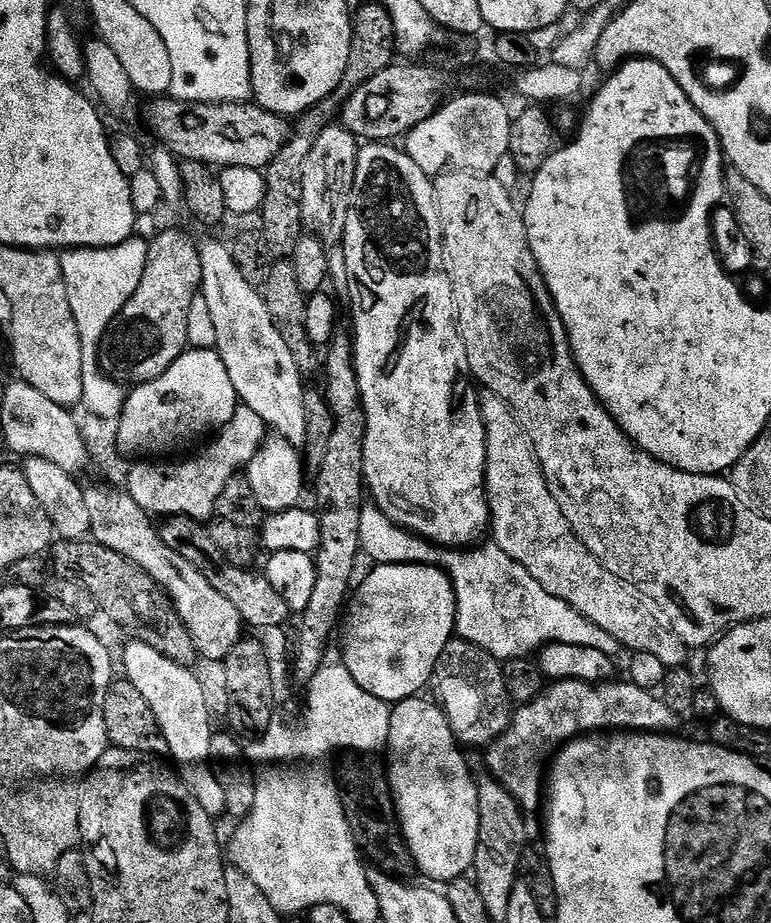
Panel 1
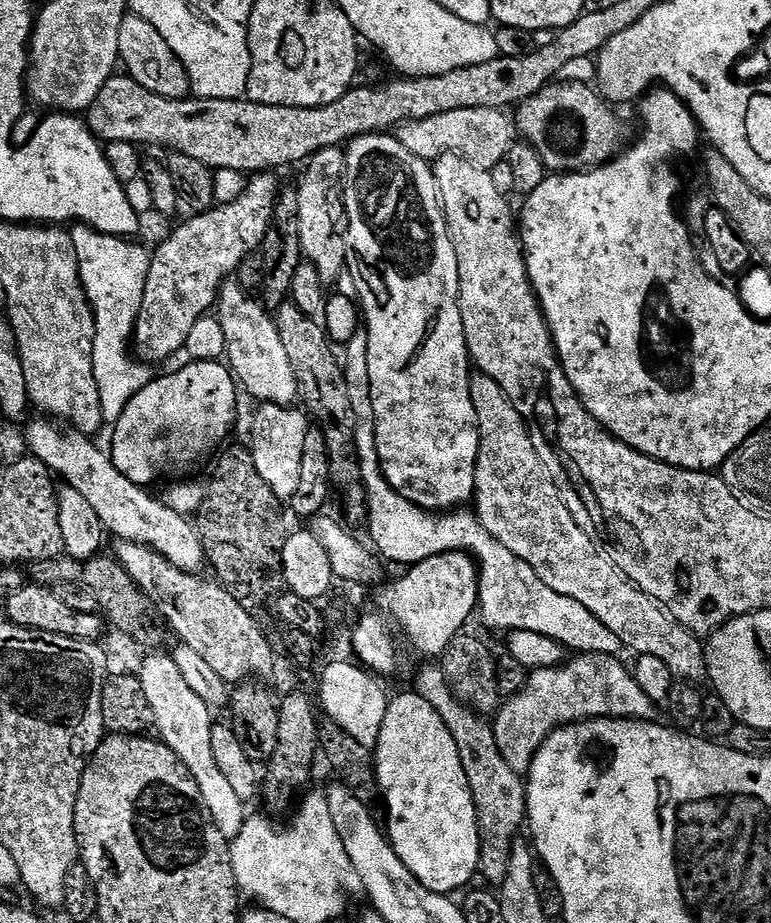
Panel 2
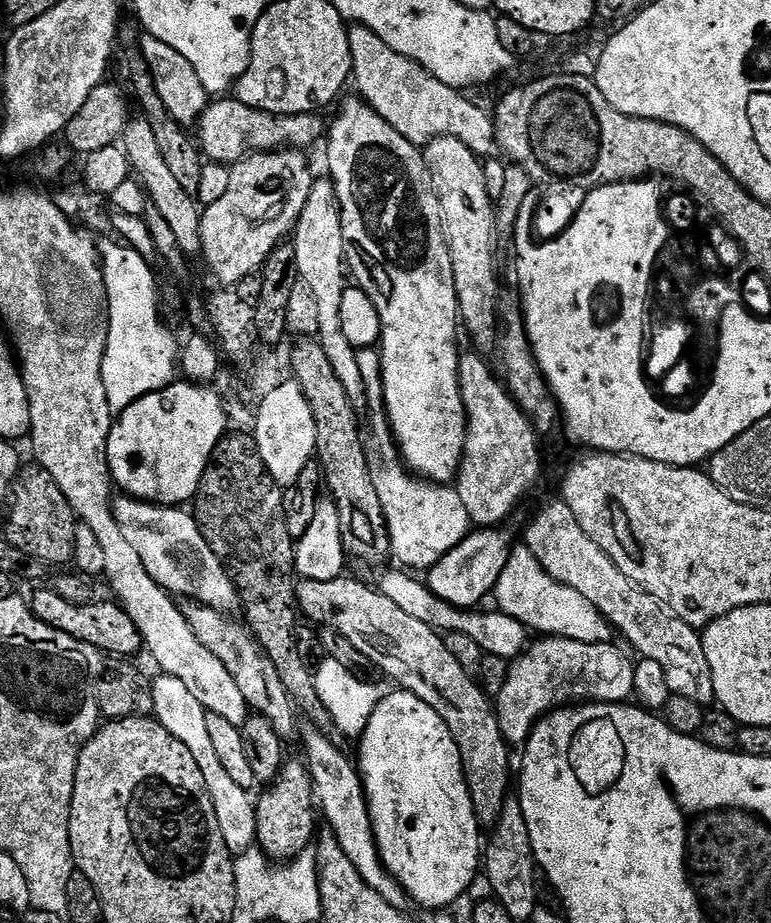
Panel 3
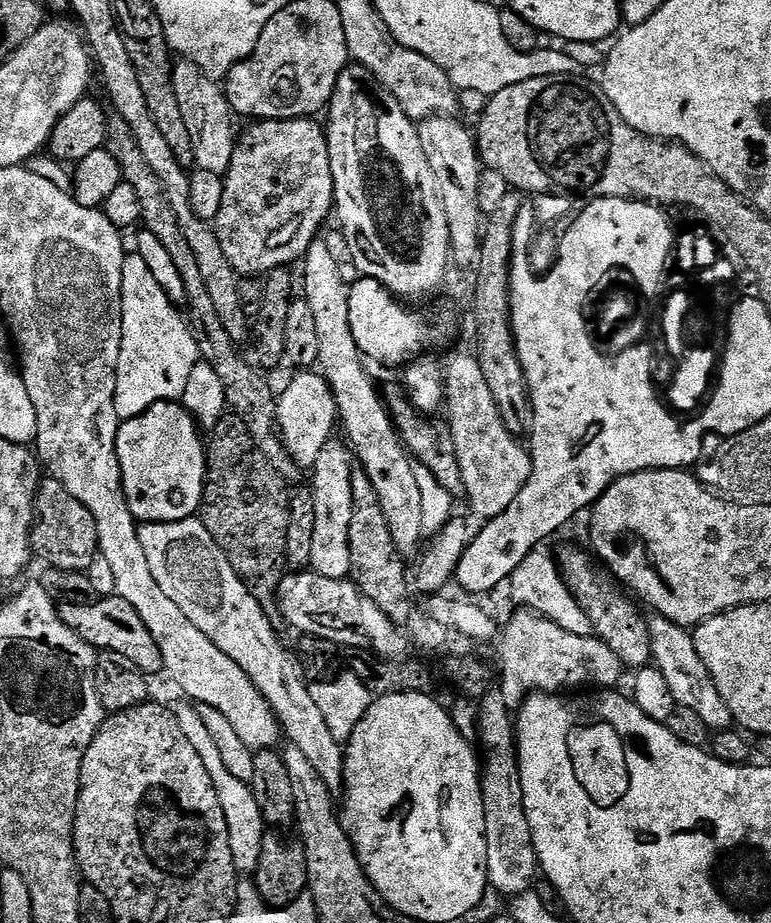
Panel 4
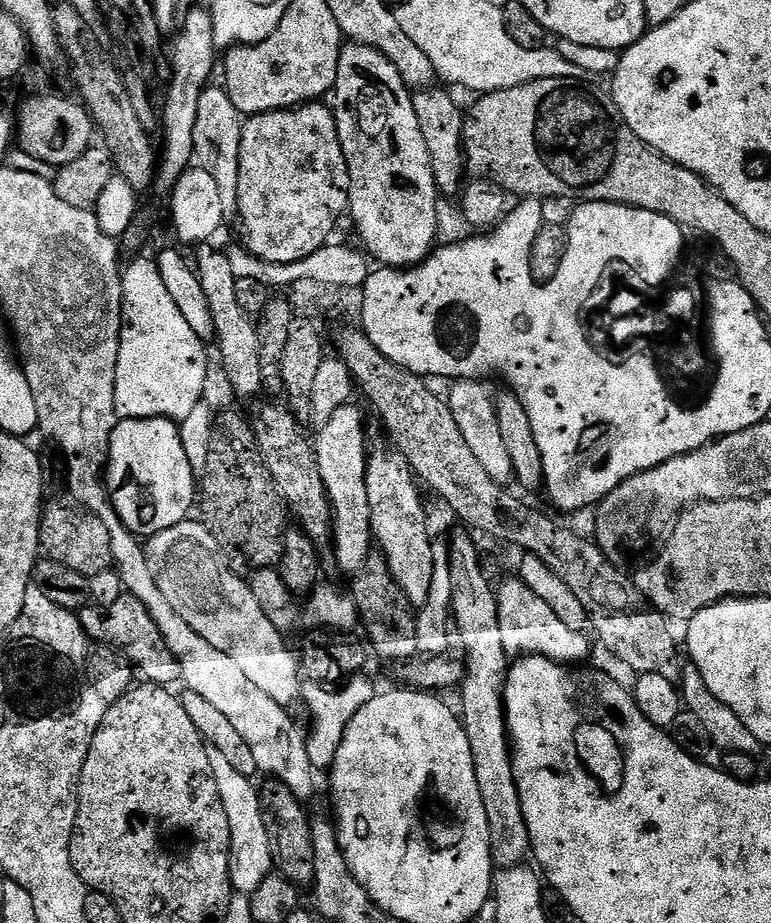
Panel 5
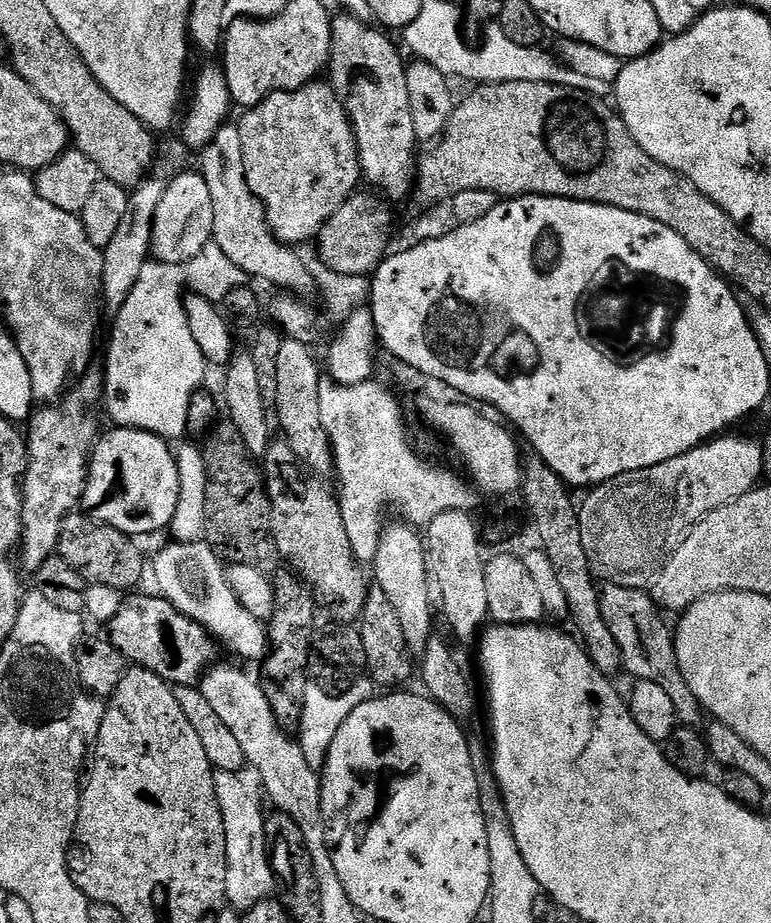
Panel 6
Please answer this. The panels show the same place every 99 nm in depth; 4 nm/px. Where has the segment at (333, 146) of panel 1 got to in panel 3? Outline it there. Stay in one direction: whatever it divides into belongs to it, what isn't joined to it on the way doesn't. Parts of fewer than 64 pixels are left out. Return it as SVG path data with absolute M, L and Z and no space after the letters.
M331 178L323 179L313 179L306 210L302 210L290 243L296 248L300 279L310 285L318 301L318 339L322 350L326 350L326 358L330 366L334 366L334 374L338 374L342 381L346 398L350 398L357 410L364 410L368 407L368 399L362 370L358 367L358 349L352 345L350 338L346 338L346 334L342 334L342 294L350 287L344 259L342 214L334 182Z

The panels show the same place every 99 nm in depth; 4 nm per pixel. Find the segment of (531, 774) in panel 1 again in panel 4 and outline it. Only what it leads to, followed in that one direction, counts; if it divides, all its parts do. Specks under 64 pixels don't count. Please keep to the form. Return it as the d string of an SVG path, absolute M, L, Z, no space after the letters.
M516 610L516 613L514 613L513 616L509 618L508 625L506 625L506 626L505 626L505 624L503 625L502 631L499 633L499 636L498 636L498 645L499 644L500 644L500 668L499 668L499 664L498 664L498 690L502 694L502 698L506 702L506 706L510 709L513 709L513 710L519 709L520 705L524 703L524 699L526 699L527 696L531 696L533 692L550 692L553 694L560 694L560 693L563 693L565 690L583 689L583 688L580 688L583 686L583 684L592 684L592 685L588 685L588 686L595 686L597 689L600 689L600 690L615 689L617 687L617 685L619 685L616 683L619 682L620 675L622 675L623 672L626 672L626 665L620 661L620 659L618 658L618 654L614 654L614 650L610 650L610 646L606 646L606 642L602 642L600 639L597 638L597 636L595 634L593 634L591 636L583 636L582 634L570 634L566 630L562 630L562 626L558 626L554 622L550 622L546 617L539 616L539 614L537 614L536 612L530 612L527 610Z

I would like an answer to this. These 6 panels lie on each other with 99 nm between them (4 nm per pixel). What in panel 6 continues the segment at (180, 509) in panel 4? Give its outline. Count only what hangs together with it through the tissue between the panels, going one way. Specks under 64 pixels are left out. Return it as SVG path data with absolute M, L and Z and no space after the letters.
M113 427L97 439L88 465L88 478L84 482L82 508L93 520L106 526L114 526L119 532L126 532L133 538L160 532L171 525L174 510L178 510L178 466L169 441L137 428Z

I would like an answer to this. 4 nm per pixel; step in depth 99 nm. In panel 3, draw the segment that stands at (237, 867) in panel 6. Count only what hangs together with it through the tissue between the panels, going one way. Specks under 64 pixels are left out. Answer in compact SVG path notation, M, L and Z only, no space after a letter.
M163 674L157 677L152 680L155 719L159 720L162 726L166 726L166 730L170 730L170 734L174 734L174 738L178 738L178 742L182 742L182 746L190 750L190 754L194 754L194 762L198 762L198 770L202 770L202 778L206 778L206 790L214 802L214 814L218 814L218 826L222 830L222 838L226 838L226 846L234 854L248 851L256 844L256 800L252 796L253 793L249 789L238 786L238 782L232 781L230 774L226 774L206 727L206 712L202 702L198 702L198 698L190 694L190 689L182 682L178 682L178 678Z

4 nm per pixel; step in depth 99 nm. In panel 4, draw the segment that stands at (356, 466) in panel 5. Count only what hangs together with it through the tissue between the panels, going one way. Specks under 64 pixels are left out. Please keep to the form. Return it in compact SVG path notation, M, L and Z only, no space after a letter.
M333 438L328 441L326 446L322 446L322 454L318 454L318 458L312 463L310 469L312 481L310 481L310 487L314 494L314 514L316 515L316 521L314 522L314 543L310 550L310 568L311 571L322 574L322 578L334 578L335 580L347 580L352 574L352 563L350 562L350 514L352 513L352 473L354 471L353 461L350 459L350 452L343 443L338 442L339 439Z

